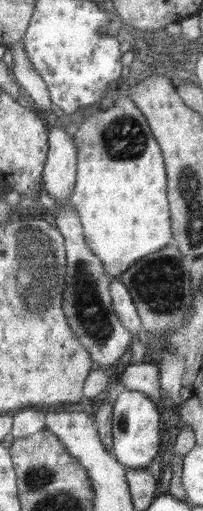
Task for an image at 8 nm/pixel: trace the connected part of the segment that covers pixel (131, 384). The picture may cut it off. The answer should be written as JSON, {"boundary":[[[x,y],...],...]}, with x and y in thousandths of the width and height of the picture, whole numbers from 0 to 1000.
{"boundary":[[[749,705],[685,712],[645,708],[640,714],[606,720],[596,744],[621,763],[704,767],[764,791],[798,779],[783,720]]]}

